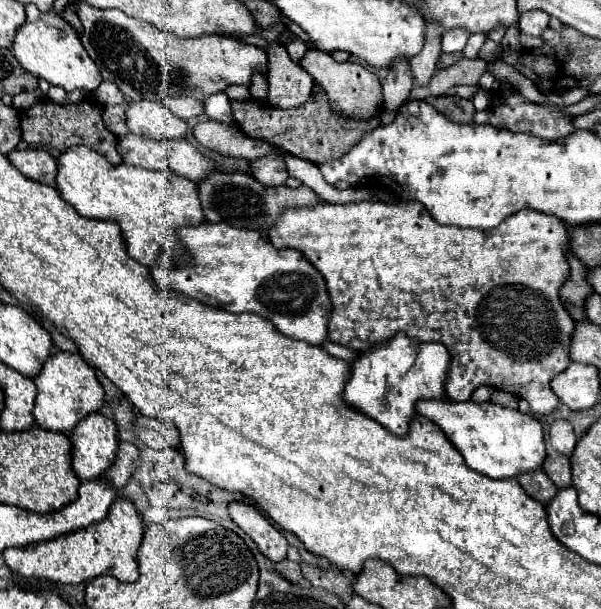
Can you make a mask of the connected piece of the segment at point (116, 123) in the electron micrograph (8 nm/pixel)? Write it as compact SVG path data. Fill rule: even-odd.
M121 103L121 105L111 105L111 107L105 107L103 109L103 121L105 121L105 127L115 133L115 135L127 135L129 129L127 129L127 103Z

